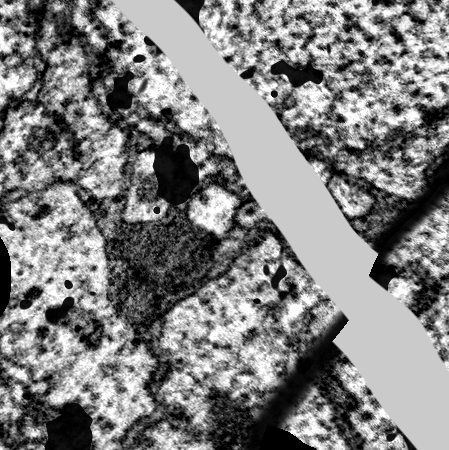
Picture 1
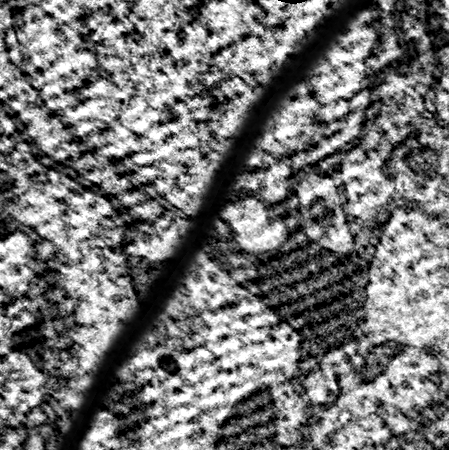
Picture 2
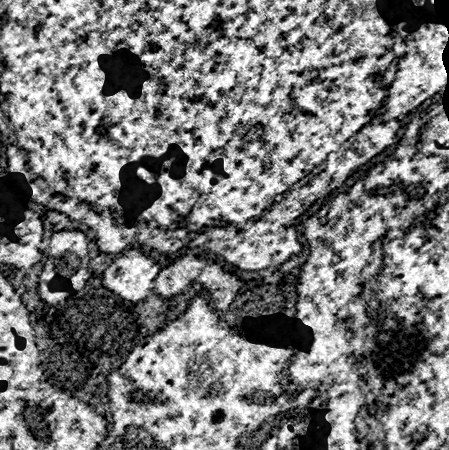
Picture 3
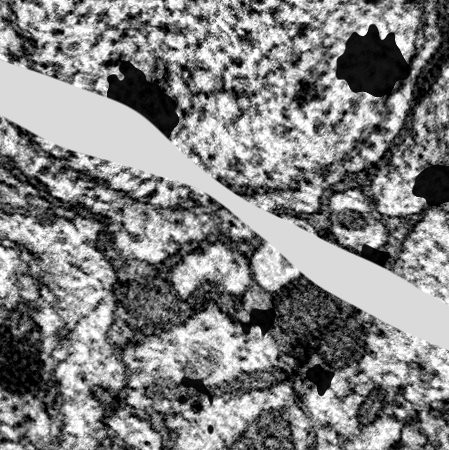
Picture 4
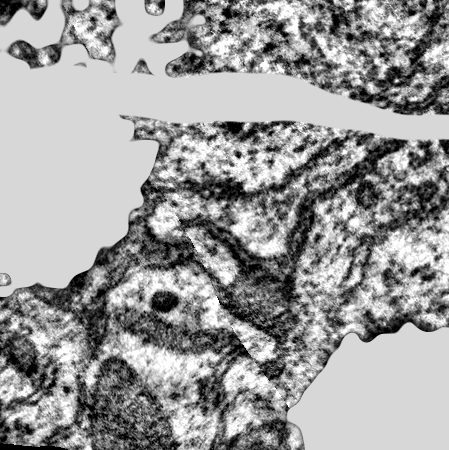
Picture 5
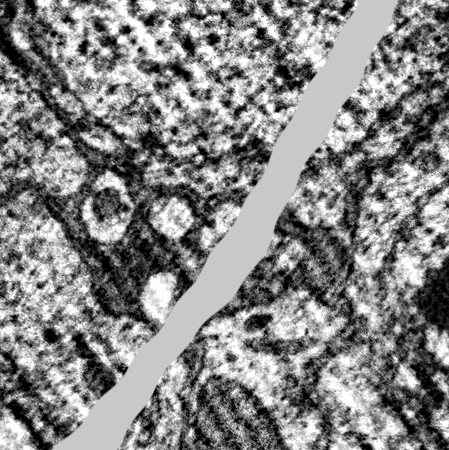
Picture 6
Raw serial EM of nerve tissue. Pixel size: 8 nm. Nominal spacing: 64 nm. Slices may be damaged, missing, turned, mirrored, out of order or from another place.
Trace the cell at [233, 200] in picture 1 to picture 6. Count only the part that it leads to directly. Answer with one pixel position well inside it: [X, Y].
[172, 218]

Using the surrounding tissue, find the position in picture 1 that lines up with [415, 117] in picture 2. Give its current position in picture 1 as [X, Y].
[48, 93]

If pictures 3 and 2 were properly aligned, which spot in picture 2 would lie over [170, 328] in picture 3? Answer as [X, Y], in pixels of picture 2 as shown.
[221, 282]

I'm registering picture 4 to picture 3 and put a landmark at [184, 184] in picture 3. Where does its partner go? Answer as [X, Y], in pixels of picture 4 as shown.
[226, 147]

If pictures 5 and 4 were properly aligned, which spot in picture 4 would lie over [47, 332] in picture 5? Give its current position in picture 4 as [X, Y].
[346, 393]

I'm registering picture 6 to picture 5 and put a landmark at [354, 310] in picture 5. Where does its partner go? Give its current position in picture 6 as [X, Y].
[418, 253]

